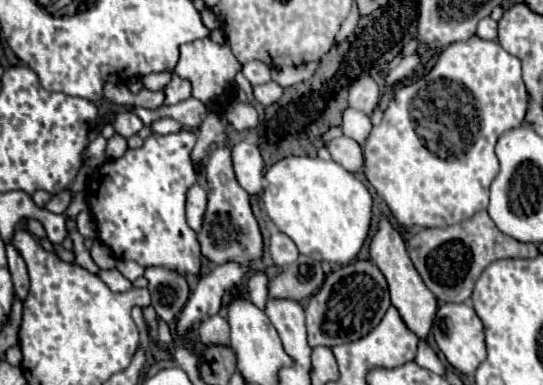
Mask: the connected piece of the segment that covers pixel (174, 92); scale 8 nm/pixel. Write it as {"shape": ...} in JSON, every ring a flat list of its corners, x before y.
{"shape":[[174,74,172,80,164,88,164,104,170,106,170,104,178,104,188,98,190,98,190,82,186,82,184,78,178,78]]}

